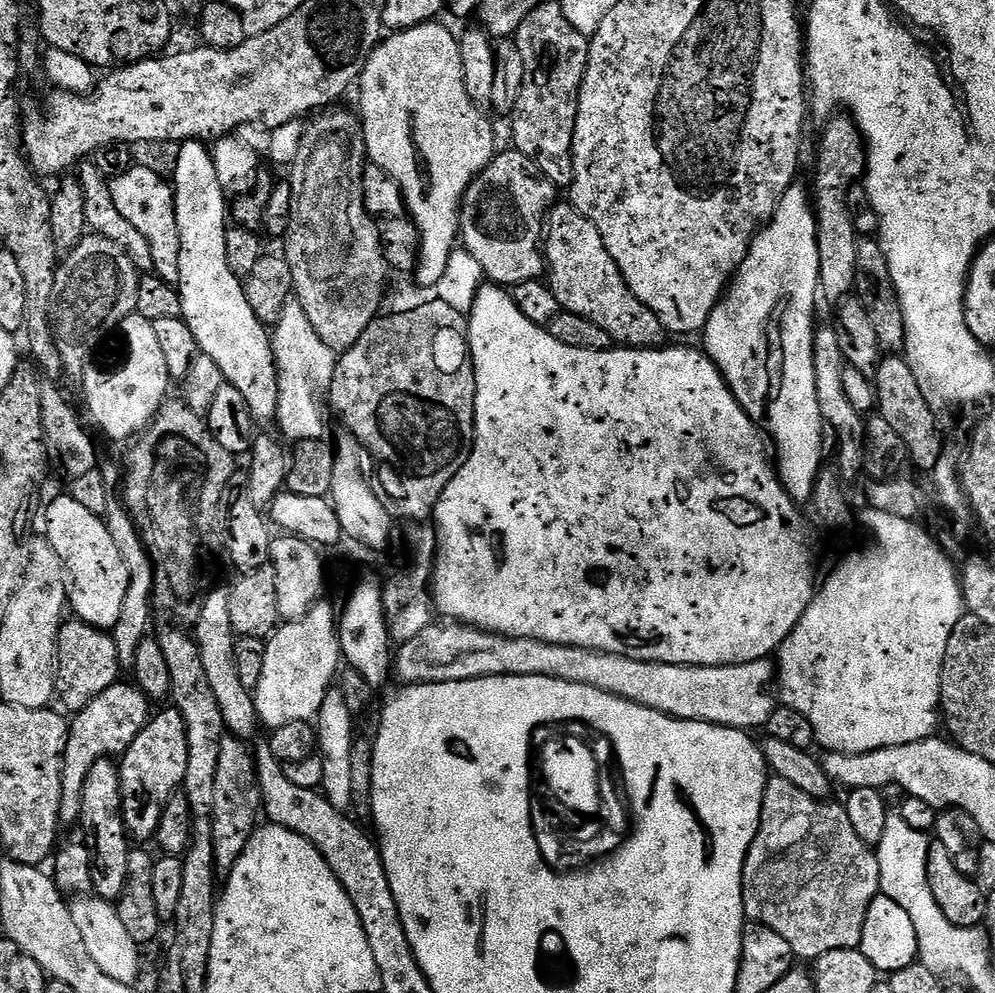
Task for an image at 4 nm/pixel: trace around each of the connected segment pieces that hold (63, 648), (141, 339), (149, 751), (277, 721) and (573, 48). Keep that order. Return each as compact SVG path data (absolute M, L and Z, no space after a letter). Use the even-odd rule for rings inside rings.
M75 618L61 623L56 639L56 696L69 708L69 713L80 712L91 700L98 698L102 690L117 683L121 679L120 671L120 655L105 629L95 628Z
M125 316L119 326L128 343L128 361L117 372L107 376L102 369L89 366L82 377L84 404L92 420L112 440L128 440L144 431L169 395L170 377L152 321L137 316Z
M168 706L165 712L160 712L149 719L148 724L138 738L119 757L120 770L120 813L124 819L124 831L136 842L151 841L156 835L158 822L162 816L165 802L183 785L186 778L186 722L182 722L182 714L175 706Z
M318 602L304 616L281 623L267 637L262 678L254 689L256 719L265 729L281 728L286 722L315 721L330 687L336 667L342 664L338 612Z
M546 2L526 14L514 39L524 63L522 94L518 106L510 113L515 151L533 160L557 189L571 189L574 126L578 118L580 87L588 65L589 37L570 26L570 18L566 18L559 2Z

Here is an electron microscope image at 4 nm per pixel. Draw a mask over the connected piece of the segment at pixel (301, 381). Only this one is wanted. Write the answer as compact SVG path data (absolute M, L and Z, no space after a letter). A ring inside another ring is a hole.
M289 302L282 310L279 320L274 325L274 331L271 333L272 337L272 353L276 359L276 369L278 370L278 410L276 411L275 423L280 424L280 428L289 436L292 442L298 440L324 440L326 434L324 434L324 412L320 409L320 400L322 404L322 392L316 389L316 380L324 380L323 382L331 381L332 370L336 366L338 359L337 353L330 350L330 346L326 346L326 342L322 342L322 338L318 338L318 334L314 330L314 326L310 326L310 318L306 318L306 310L302 310L302 306L295 302Z

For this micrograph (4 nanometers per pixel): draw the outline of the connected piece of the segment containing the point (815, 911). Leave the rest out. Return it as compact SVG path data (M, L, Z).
M772 776L768 784L764 787L762 814L760 815L760 825L756 831L756 837L748 853L744 855L742 894L744 895L745 917L757 924L770 926L770 930L782 934L782 938L786 938L786 942L790 942L790 950L793 957L800 959L801 956L802 959L808 960L807 962L815 961L817 956L821 956L830 950L859 948L860 925L864 923L864 910L868 907L868 903L881 891L880 867L878 866L878 858L876 857L873 845L862 842L862 838L858 838L858 833L854 830L853 824L850 823L850 814L846 814L843 803L832 803L831 799L815 800L810 794L798 790L798 786L794 786L791 782L786 782L786 778Z

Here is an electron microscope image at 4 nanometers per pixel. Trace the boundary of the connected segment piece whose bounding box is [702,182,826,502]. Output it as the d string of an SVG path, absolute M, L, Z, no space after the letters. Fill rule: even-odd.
M794 182L790 185L790 187L786 190L786 194L783 198L778 202L778 206L776 207L776 212L772 215L772 219L768 221L767 224L764 225L763 228L760 229L759 232L756 233L756 237L752 239L751 246L748 247L748 253L746 254L746 258L740 264L740 267L736 270L736 275L732 277L725 293L720 297L720 300L716 304L716 309L709 314L708 316L708 325L704 327L702 333L702 339L704 339L704 344L702 343L703 351L716 363L716 369L724 375L724 380L728 383L728 388L734 394L734 398L738 403L742 406L742 410L750 417L751 420L755 420L757 422L762 422L762 428L765 433L770 437L771 447L774 449L774 464L778 469L778 475L781 480L784 481L784 489L790 494L790 498L797 502L808 502L812 499L812 491L814 490L814 486L816 485L816 479L819 478L820 473L822 471L822 465L820 463L824 460L824 436L826 437L826 425L824 423L824 419L822 418L822 410L818 406L818 386L814 382L814 338L816 337L816 329L818 327L818 321L816 321L816 296L818 300L818 293L820 292L820 258L818 256L818 230L816 229L816 209L814 207L813 197L810 195L809 189L808 192L806 189L800 185L800 182Z

